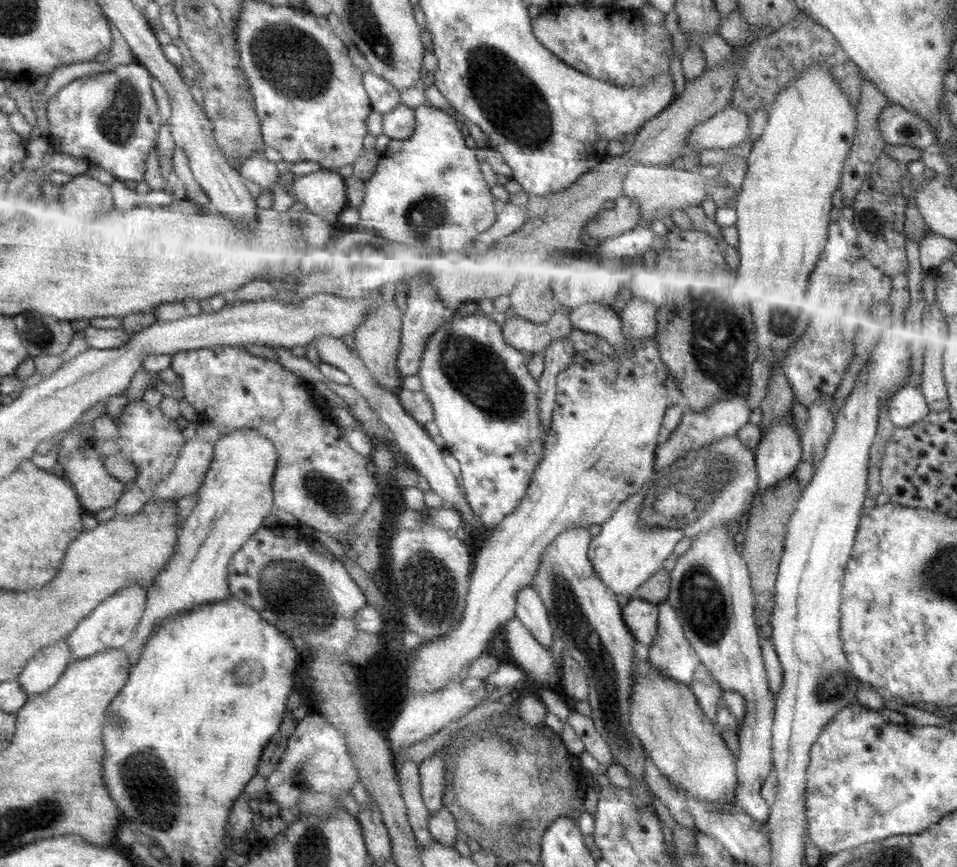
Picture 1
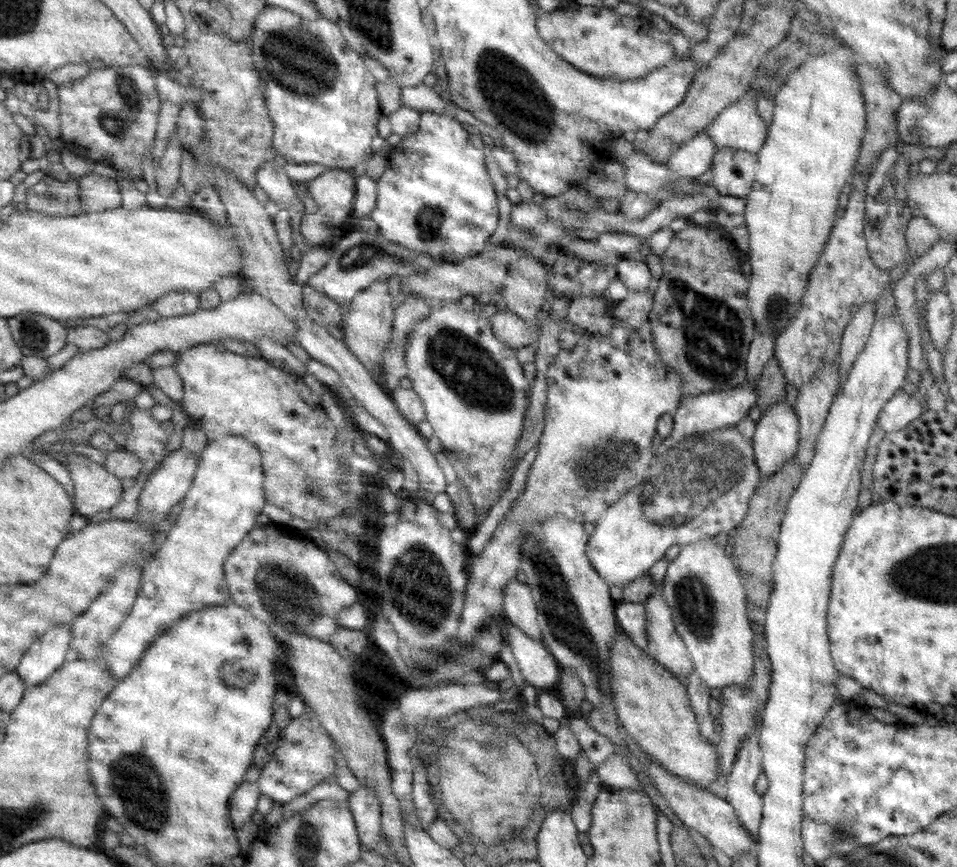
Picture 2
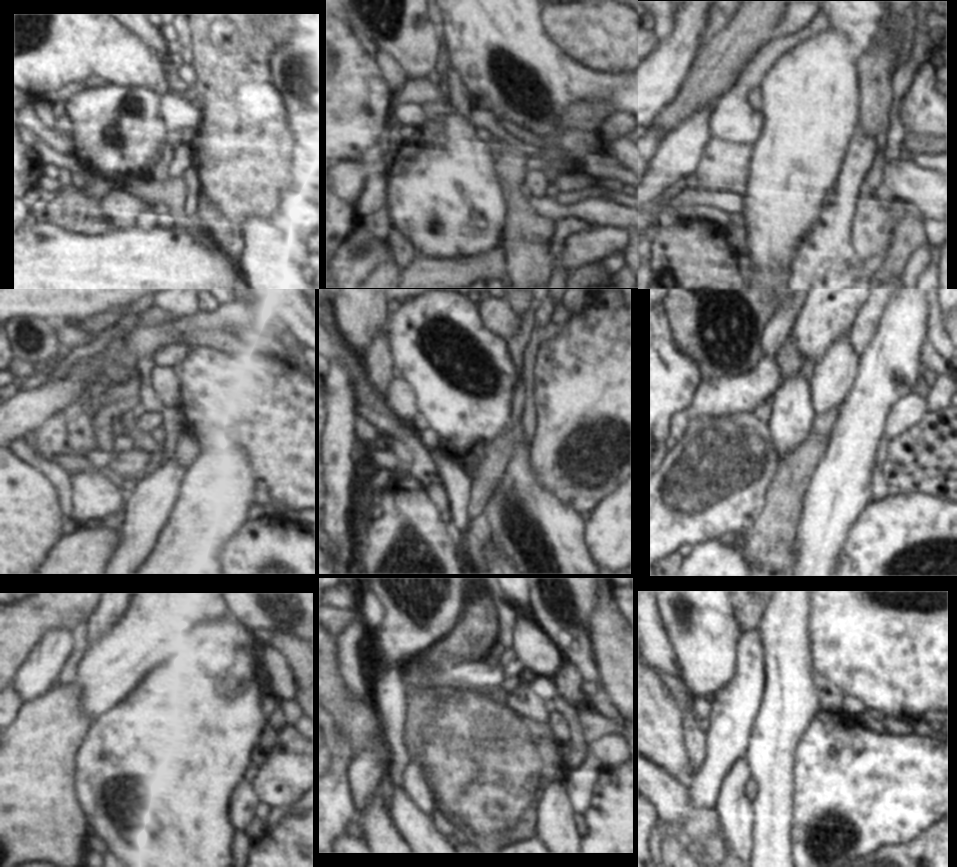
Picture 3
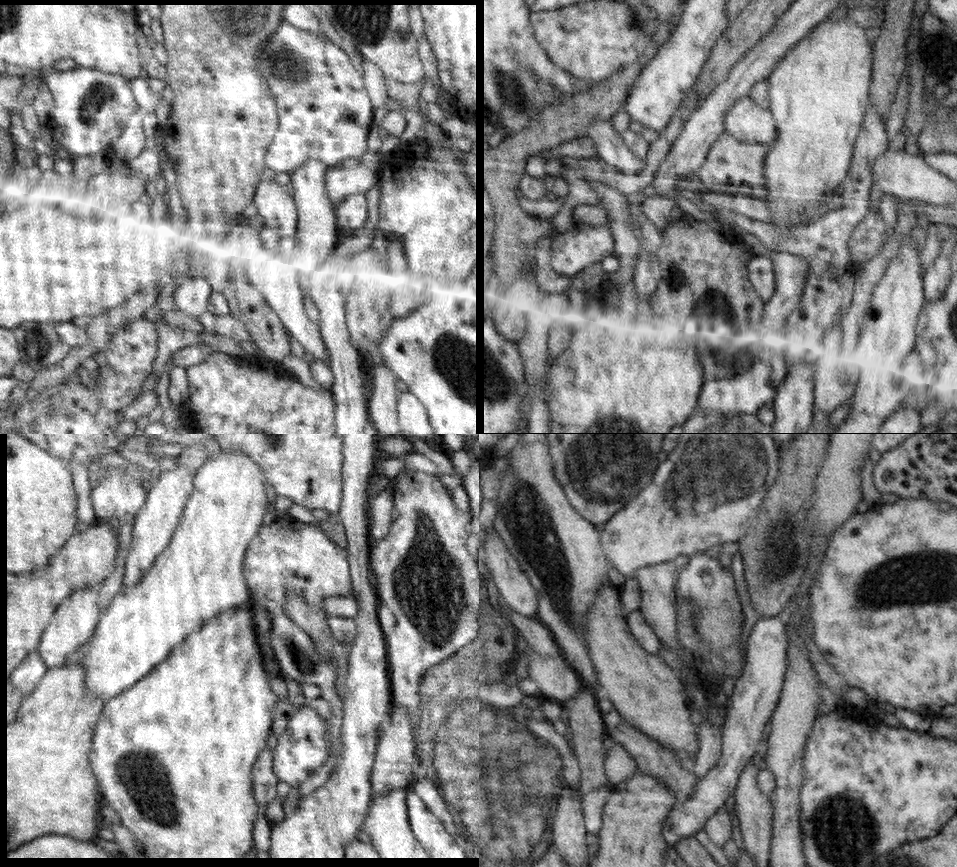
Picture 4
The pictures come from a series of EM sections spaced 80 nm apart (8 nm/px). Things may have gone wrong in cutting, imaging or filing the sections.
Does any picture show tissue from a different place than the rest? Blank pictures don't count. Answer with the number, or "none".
none

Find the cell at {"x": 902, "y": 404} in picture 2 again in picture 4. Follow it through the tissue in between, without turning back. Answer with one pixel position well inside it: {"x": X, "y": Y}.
{"x": 904, "y": 424}

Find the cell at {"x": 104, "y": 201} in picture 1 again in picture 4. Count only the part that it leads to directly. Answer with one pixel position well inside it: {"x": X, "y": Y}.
{"x": 112, "y": 190}

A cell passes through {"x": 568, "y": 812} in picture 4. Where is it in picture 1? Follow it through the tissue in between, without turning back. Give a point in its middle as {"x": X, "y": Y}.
{"x": 568, "y": 862}

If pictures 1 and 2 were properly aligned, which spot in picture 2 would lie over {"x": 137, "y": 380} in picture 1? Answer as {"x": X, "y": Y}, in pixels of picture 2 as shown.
{"x": 130, "y": 379}

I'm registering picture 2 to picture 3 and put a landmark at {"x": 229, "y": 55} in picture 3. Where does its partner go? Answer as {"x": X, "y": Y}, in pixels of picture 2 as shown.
{"x": 216, "y": 36}

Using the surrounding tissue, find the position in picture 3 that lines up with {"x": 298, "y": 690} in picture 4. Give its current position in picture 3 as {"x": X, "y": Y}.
{"x": 280, "y": 707}

